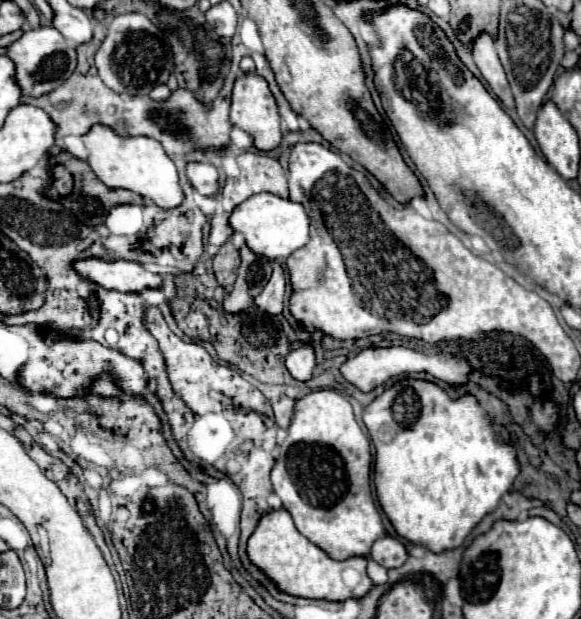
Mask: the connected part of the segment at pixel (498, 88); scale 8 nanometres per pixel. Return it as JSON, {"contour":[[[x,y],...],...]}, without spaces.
{"contour":[[[480,34],[474,40],[472,56],[474,56],[474,62],[476,62],[482,78],[488,82],[488,86],[492,88],[496,98],[506,108],[514,108],[514,98],[512,98],[510,84],[506,80],[506,74],[504,74],[504,68],[502,68],[500,60],[498,60],[498,54],[496,54],[496,48],[494,48],[494,40],[488,34]]]}

